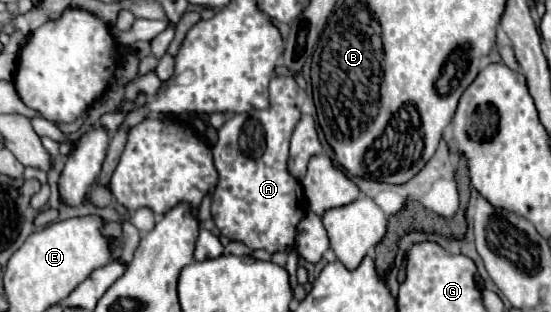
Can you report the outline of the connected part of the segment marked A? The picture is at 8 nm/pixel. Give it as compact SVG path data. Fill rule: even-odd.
M277 76L271 80L271 106L267 110L251 110L247 114L233 114L219 128L219 140L213 146L215 168L219 172L219 184L211 196L211 216L215 226L229 240L243 242L249 248L263 248L267 252L289 252L295 246L295 232L303 214L303 190L301 184L287 170L289 138L293 126L301 118L301 104L305 92L291 76Z

